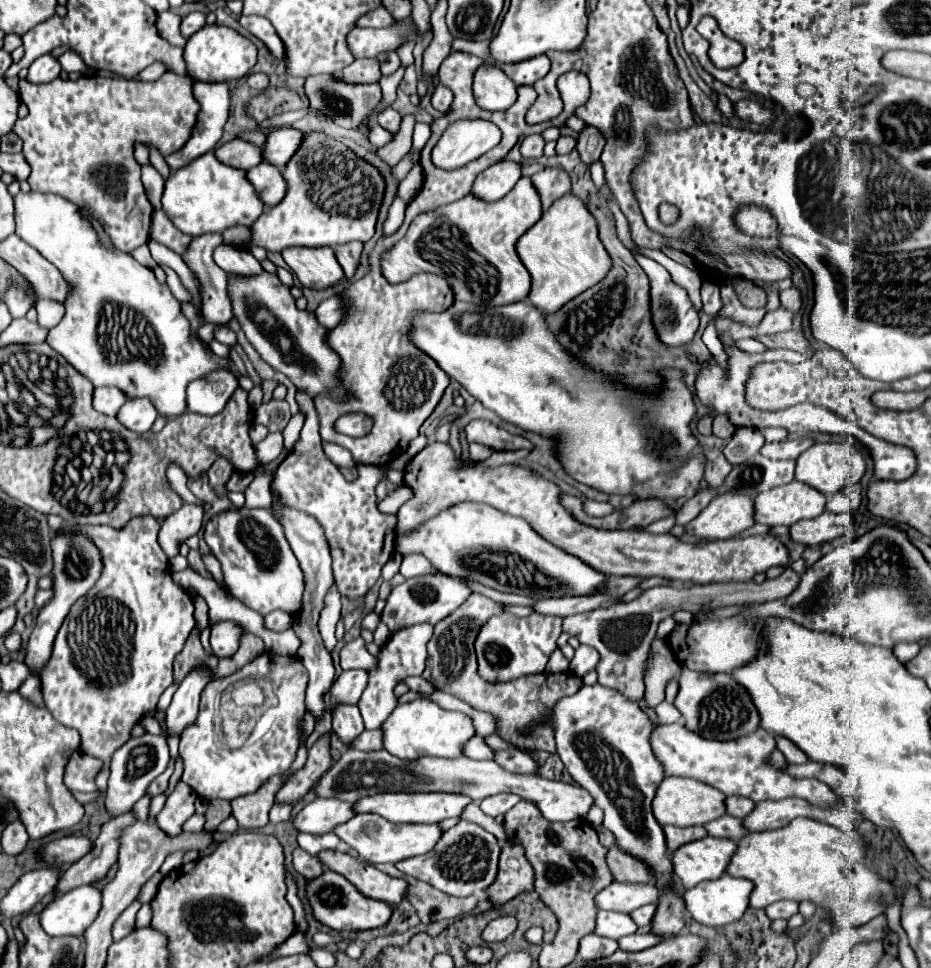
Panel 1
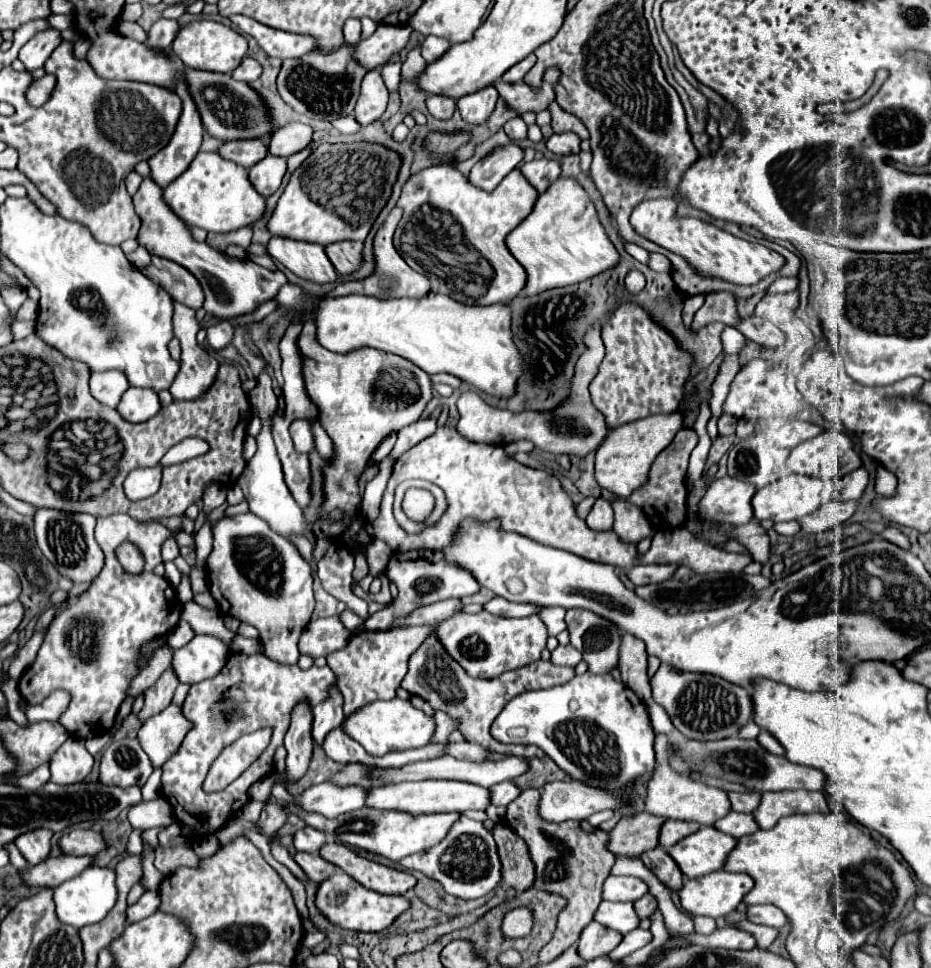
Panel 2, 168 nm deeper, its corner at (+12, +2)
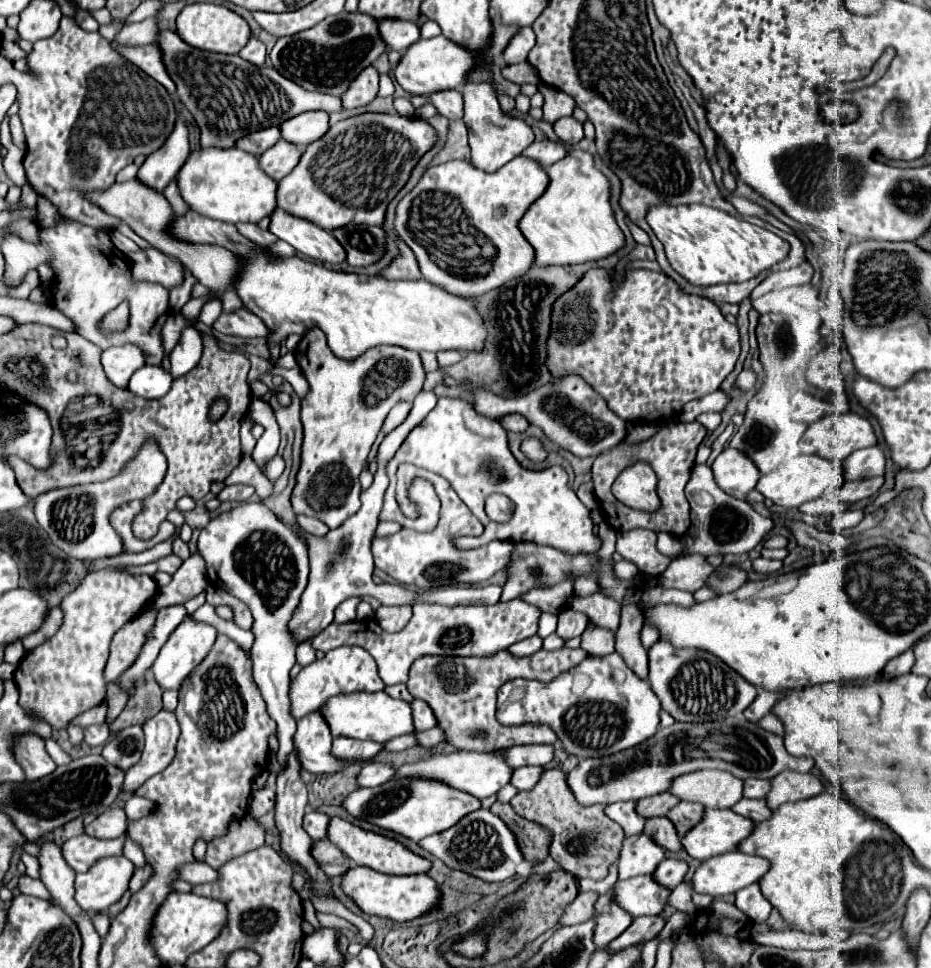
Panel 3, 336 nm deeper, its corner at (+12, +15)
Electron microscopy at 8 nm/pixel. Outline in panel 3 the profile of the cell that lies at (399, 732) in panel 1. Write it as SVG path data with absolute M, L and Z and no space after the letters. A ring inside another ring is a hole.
M352 692L340 694L320 706L332 736L346 736L354 740L374 740L384 742L402 734L410 734L412 726L412 708L404 700L394 700L386 692Z

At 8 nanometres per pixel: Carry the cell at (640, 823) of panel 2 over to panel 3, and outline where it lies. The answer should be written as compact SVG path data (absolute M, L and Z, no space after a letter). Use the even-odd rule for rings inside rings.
M662 792L644 800L638 800L638 814L644 818L652 818L652 816L666 816L670 808L674 808L680 802L680 798L676 798L670 792Z

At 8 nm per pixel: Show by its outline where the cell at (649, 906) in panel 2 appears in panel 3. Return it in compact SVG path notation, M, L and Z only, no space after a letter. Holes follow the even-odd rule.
M664 858L662 864L654 872L654 878L658 884L662 884L666 888L676 888L678 884L682 884L686 872L688 872L688 864L684 860Z

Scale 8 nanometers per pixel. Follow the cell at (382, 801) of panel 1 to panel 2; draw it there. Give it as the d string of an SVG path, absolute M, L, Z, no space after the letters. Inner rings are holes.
M416 781L416 783L400 783L400 785L382 785L372 787L366 795L366 807L382 809L382 811L404 811L412 815L424 813L450 813L450 811L466 811L466 809L486 809L488 805L488 789L464 783L464 781Z

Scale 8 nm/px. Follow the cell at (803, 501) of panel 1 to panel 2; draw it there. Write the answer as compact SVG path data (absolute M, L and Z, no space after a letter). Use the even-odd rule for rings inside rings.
M786 475L754 493L754 497L752 497L754 517L758 521L772 519L774 523L780 523L780 521L794 521L804 515L810 515L816 509L820 509L822 505L826 505L830 501L838 501L833 499L833 493L836 490L836 481L840 478L842 477L822 481L822 479L806 477L806 475Z

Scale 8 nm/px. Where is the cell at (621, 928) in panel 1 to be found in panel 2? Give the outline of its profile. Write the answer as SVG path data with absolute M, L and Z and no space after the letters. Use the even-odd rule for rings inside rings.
M602 901L598 911L594 913L594 921L598 921L600 925L614 929L618 933L628 933L632 929L638 927L638 917L634 913L632 903L610 903L610 901Z

